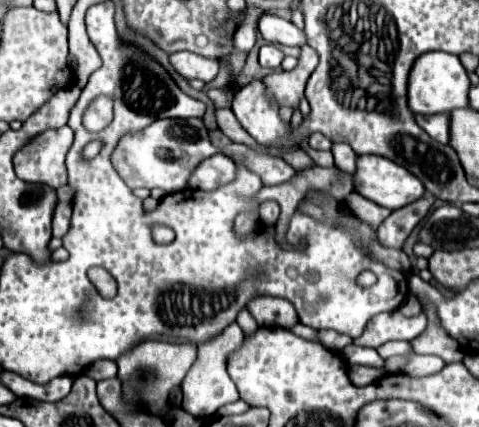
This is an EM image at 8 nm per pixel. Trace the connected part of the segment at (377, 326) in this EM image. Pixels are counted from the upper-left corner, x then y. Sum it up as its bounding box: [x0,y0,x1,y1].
[353,312,427,348]

